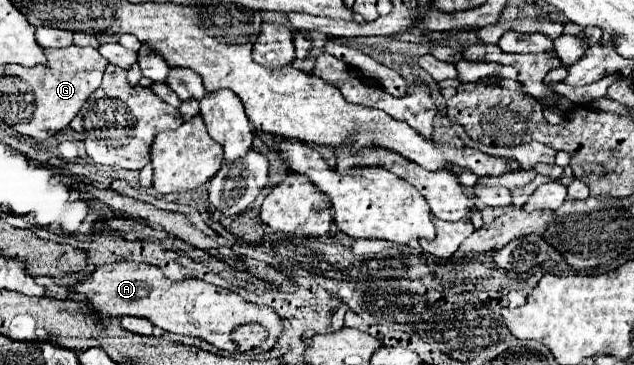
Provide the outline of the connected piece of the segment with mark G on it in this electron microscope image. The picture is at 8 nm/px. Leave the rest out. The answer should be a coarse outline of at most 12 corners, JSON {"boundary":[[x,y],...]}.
{"boundary":[[94,47],[44,49],[16,65],[32,87],[32,119],[16,131],[44,141],[68,127],[100,87]]}

